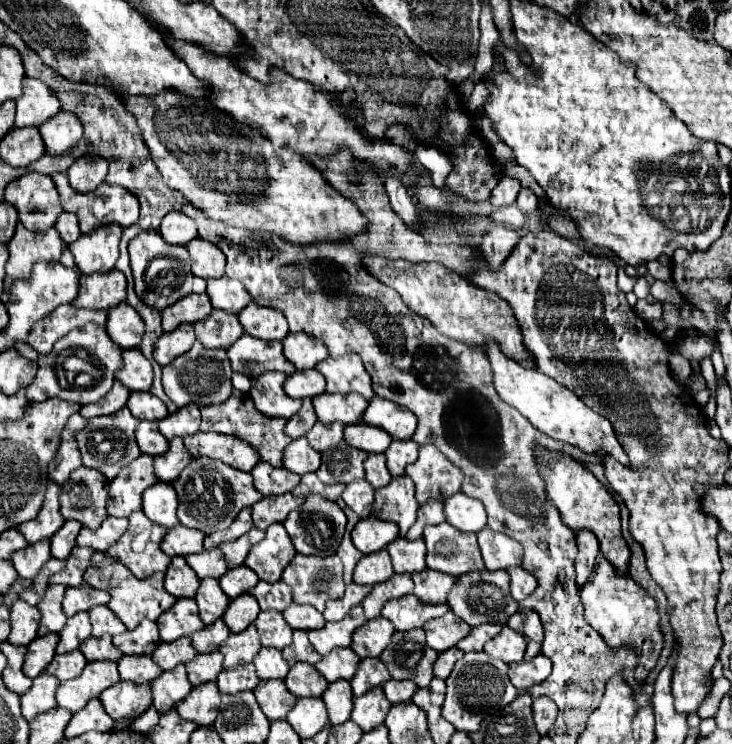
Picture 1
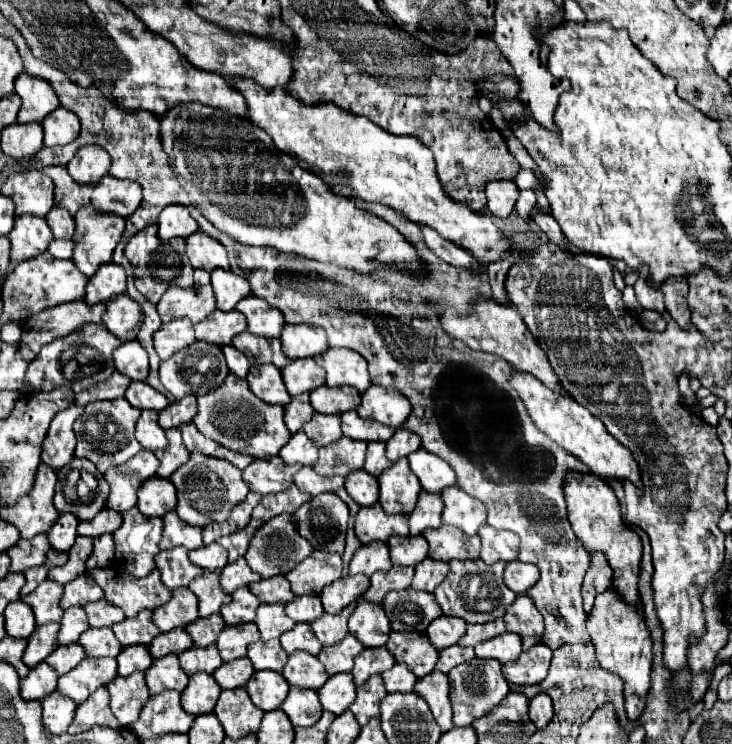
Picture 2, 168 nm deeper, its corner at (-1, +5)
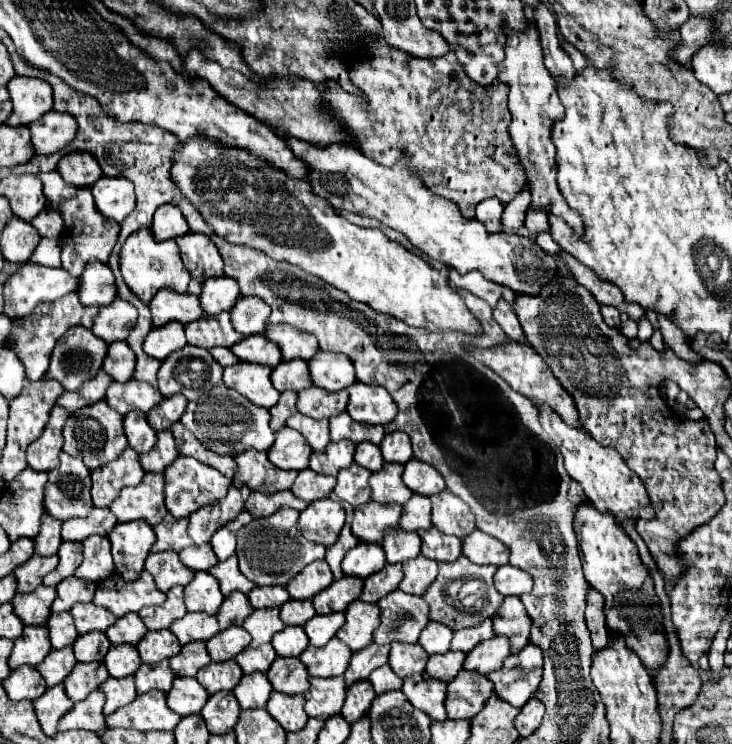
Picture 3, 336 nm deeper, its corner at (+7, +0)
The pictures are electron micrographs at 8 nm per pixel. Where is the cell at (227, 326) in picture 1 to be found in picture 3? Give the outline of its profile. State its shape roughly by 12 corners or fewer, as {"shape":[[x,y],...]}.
{"shape":[[229,314],[203,316],[185,326],[187,342],[231,348],[243,340]]}

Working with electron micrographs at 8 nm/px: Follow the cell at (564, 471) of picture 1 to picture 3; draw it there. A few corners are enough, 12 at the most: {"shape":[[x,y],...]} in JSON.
{"shape":[[575,514],[585,580],[607,630],[655,676],[669,654],[661,602],[611,514]]}

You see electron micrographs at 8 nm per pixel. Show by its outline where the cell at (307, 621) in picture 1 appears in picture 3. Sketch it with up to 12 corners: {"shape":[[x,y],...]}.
{"shape":[[289,600],[279,606],[287,626],[305,626],[315,616],[311,600]]}

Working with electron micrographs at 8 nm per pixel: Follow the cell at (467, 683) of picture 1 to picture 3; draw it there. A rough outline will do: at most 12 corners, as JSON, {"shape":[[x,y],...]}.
{"shape":[[461,670],[447,686],[449,718],[473,718],[493,694],[487,676]]}

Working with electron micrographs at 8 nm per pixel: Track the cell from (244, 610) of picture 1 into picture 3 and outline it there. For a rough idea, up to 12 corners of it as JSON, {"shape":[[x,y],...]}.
{"shape":[[231,592],[217,620],[221,630],[241,626],[251,614],[247,594]]}

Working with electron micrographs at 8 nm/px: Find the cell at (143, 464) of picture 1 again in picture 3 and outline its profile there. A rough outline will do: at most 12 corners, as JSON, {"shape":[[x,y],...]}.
{"shape":[[127,446],[115,462],[91,472],[91,498],[109,508],[121,488],[143,478],[139,454]]}

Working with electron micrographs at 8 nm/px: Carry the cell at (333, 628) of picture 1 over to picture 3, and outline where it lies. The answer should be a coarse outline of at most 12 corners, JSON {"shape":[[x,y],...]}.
{"shape":[[345,614],[313,616],[303,628],[313,646],[325,646]]}

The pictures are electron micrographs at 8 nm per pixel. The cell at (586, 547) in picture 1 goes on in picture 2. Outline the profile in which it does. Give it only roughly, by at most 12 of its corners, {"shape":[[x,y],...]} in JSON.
{"shape":[[593,553],[583,579],[583,605],[589,613],[597,593],[611,585],[611,567]]}

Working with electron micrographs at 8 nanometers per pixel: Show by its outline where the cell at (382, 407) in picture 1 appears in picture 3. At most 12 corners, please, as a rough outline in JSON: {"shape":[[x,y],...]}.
{"shape":[[355,382],[347,412],[357,422],[389,424],[395,402],[383,386]]}

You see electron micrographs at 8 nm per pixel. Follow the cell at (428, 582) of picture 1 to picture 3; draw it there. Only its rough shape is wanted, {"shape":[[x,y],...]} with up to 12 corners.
{"shape":[[419,554],[403,562],[399,590],[423,596],[437,562]]}

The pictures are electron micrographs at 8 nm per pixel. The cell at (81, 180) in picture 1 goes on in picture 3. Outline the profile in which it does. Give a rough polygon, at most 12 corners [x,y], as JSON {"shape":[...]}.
{"shape":[[71,152],[57,172],[73,186],[91,186],[103,172],[95,156]]}

